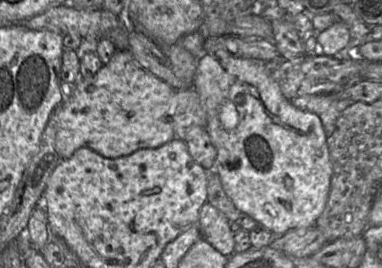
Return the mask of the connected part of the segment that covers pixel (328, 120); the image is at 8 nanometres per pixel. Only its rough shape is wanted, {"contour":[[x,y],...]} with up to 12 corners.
{"contour":[[310,94],[291,101],[320,118],[326,137],[341,113],[355,102]]}

